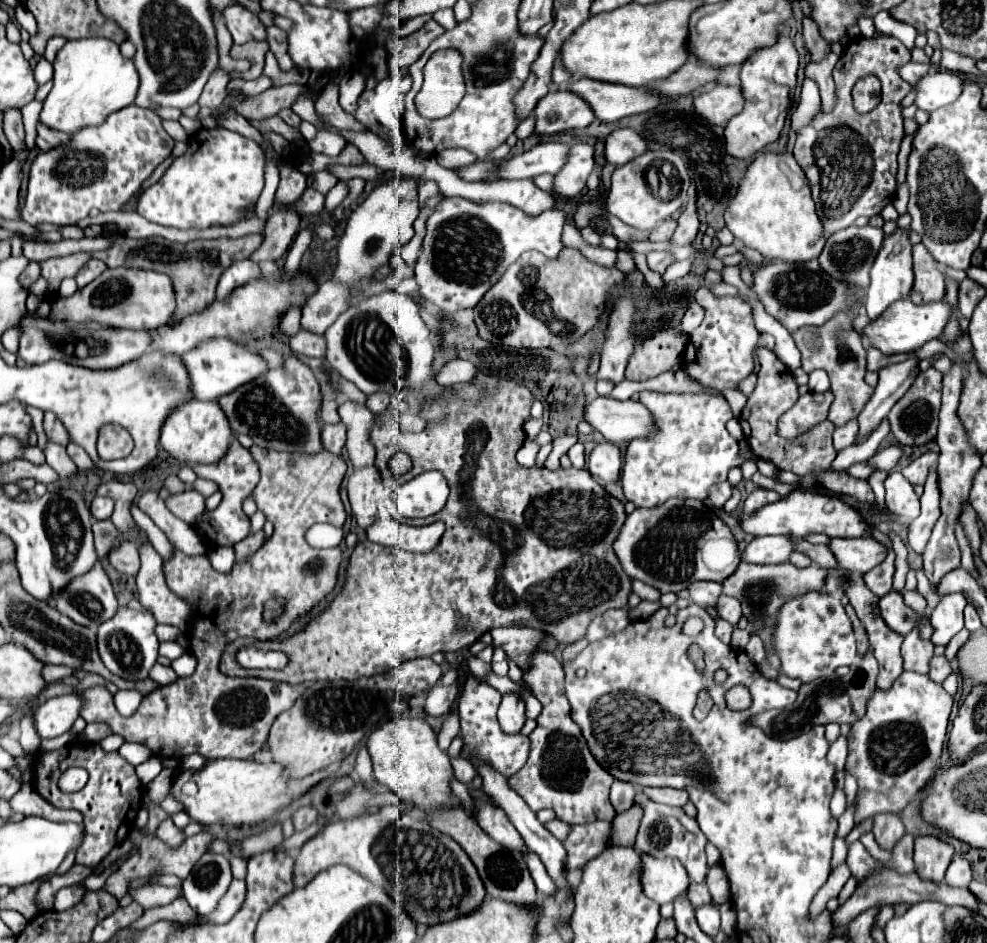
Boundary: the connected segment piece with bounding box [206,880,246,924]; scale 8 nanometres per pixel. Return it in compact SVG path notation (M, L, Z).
M232 880L230 888L224 894L222 902L218 904L218 910L214 912L214 916L206 916L206 918L210 918L212 924L226 924L242 908L244 900L246 900L246 882Z

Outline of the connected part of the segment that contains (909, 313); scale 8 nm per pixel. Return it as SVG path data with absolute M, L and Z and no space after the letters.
M902 300L902 302L894 302L894 306L890 306L890 310L886 310L886 314L882 314L882 318L870 322L866 326L866 330L862 332L862 336L868 338L870 344L876 346L884 354L914 352L922 344L926 344L934 338L942 338L948 322L952 320L952 314L954 314L952 306L944 300L926 302L926 304L914 304L910 300Z

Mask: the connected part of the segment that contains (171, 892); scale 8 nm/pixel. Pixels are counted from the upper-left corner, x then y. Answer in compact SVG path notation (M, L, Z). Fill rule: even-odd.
M144 886L136 889L129 888L129 892L134 901L142 902L142 904L148 906L148 908L152 908L152 906L162 906L162 904L170 904L170 902L178 896L176 887L166 886Z

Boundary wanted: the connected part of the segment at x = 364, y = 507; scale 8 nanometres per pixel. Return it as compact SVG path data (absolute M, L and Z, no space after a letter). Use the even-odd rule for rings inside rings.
M376 466L358 468L348 478L348 498L360 528L372 526L380 518L382 478Z

